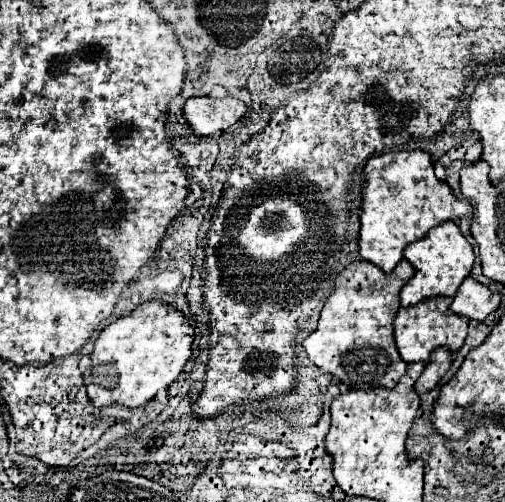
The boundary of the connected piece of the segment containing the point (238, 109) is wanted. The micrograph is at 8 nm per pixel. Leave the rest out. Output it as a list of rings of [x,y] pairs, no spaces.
[[[188,98],[184,104],[184,118],[196,136],[228,130],[246,112],[246,104],[234,98]]]

